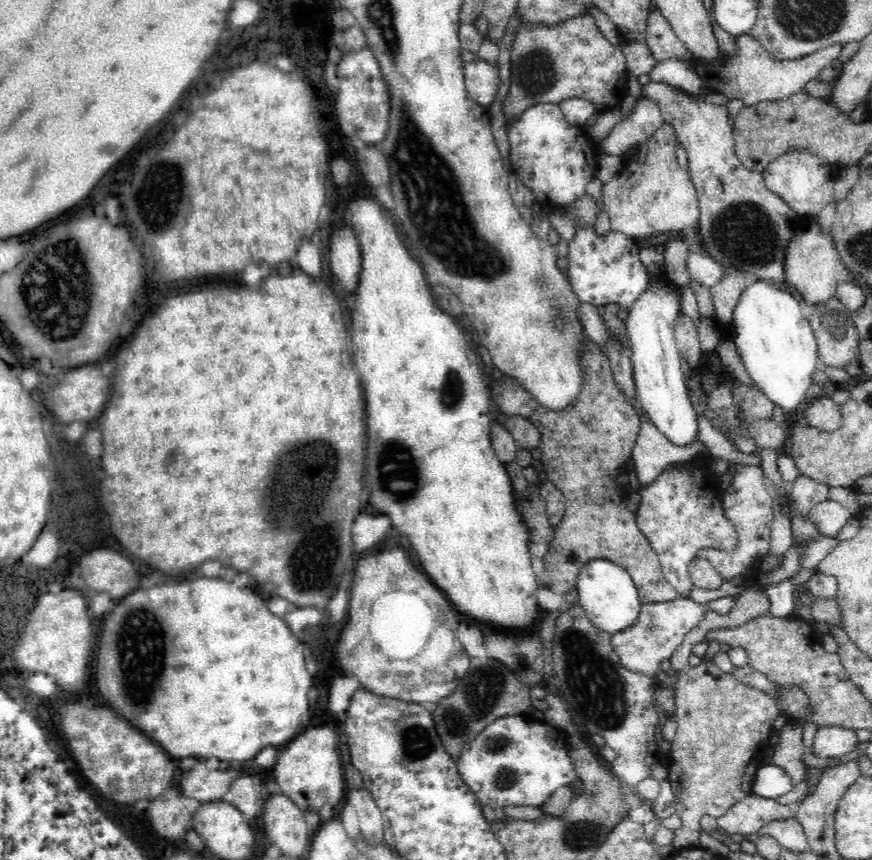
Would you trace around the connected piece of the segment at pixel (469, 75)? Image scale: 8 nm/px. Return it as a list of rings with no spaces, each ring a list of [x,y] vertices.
[[[484,60],[468,64],[464,62],[464,82],[470,100],[478,102],[488,110],[498,94],[498,66],[490,66]]]

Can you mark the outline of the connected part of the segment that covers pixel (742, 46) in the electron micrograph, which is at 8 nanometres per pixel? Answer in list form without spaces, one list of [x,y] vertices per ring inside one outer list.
[[[660,10],[652,12],[648,18],[648,32],[646,32],[646,44],[650,46],[652,56],[656,62],[668,60],[668,58],[680,58],[690,68],[698,72],[698,76],[704,80],[708,94],[724,94],[730,100],[738,100],[740,106],[752,106],[764,100],[782,100],[788,96],[794,96],[798,92],[806,90],[806,84],[810,80],[820,80],[820,70],[832,66],[832,62],[840,56],[842,44],[830,44],[828,48],[822,48],[814,54],[808,54],[806,58],[796,58],[788,62],[780,62],[768,54],[768,50],[762,46],[760,40],[754,36],[736,36],[736,56],[728,56],[720,50],[720,58],[712,62],[696,60],[696,56],[690,54],[690,50],[684,46],[684,42],[678,38],[678,34],[672,30],[672,26],[662,18]]]

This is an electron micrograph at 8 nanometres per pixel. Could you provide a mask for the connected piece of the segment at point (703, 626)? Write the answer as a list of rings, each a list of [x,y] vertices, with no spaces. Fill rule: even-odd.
[[[746,586],[746,590],[736,598],[736,604],[732,608],[730,614],[722,616],[722,614],[716,614],[716,612],[706,612],[704,618],[700,620],[700,624],[696,628],[692,628],[684,642],[676,648],[676,652],[670,656],[670,664],[672,668],[676,670],[676,676],[668,676],[666,672],[658,670],[652,680],[656,684],[666,684],[670,688],[676,690],[676,684],[678,684],[678,674],[688,666],[688,656],[692,654],[692,648],[702,642],[706,638],[706,634],[710,630],[718,630],[718,628],[736,628],[740,624],[746,624],[748,620],[754,620],[758,616],[764,616],[770,612],[770,600],[766,596],[762,596],[760,592],[754,592]]]

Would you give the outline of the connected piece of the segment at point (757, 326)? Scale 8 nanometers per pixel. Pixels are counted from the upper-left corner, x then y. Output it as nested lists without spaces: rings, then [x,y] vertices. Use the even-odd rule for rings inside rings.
[[[764,280],[748,284],[734,308],[732,340],[756,388],[780,406],[786,416],[798,418],[806,408],[806,394],[814,384],[814,374],[818,374],[816,364],[820,360],[814,330],[800,302],[794,300],[786,286]]]

